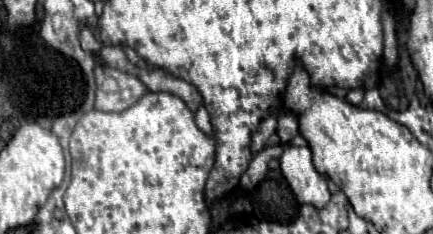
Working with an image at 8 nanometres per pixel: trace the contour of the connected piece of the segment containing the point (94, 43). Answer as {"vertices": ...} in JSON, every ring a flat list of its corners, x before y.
{"vertices":[[83,29,81,31,81,35,79,35,79,39,81,39,81,47,83,47,83,51,87,51,87,53,99,53,99,49,103,47,103,43,95,37,95,33,91,31,91,29]]}

